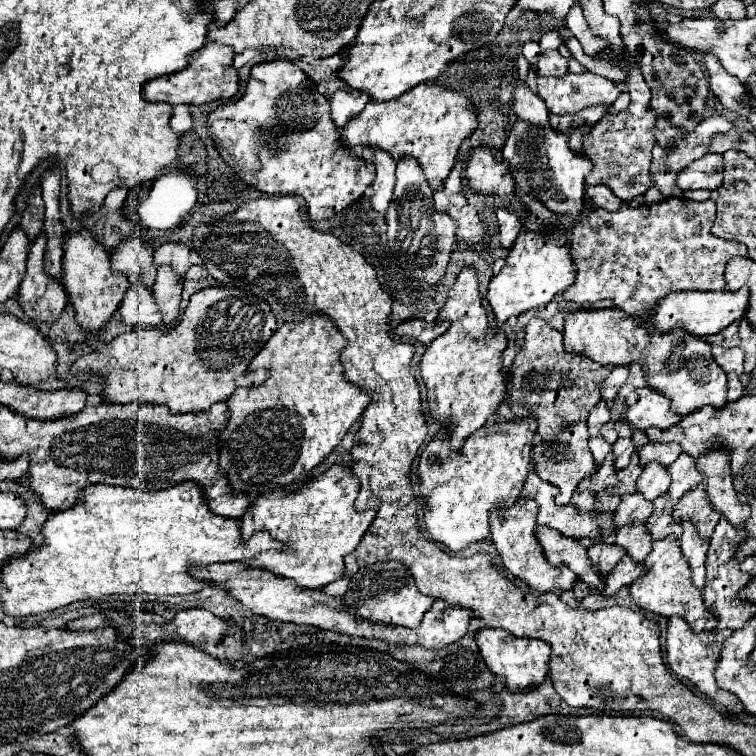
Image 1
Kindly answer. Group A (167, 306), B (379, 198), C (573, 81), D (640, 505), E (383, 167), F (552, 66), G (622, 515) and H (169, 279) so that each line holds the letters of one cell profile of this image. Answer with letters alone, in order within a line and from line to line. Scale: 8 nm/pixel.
A H
B E
C
D G
F

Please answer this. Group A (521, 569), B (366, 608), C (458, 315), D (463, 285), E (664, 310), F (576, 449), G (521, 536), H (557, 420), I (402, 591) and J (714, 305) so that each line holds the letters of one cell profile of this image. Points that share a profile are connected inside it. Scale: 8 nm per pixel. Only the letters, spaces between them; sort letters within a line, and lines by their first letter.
A G
B I
C D
E J
F
H

